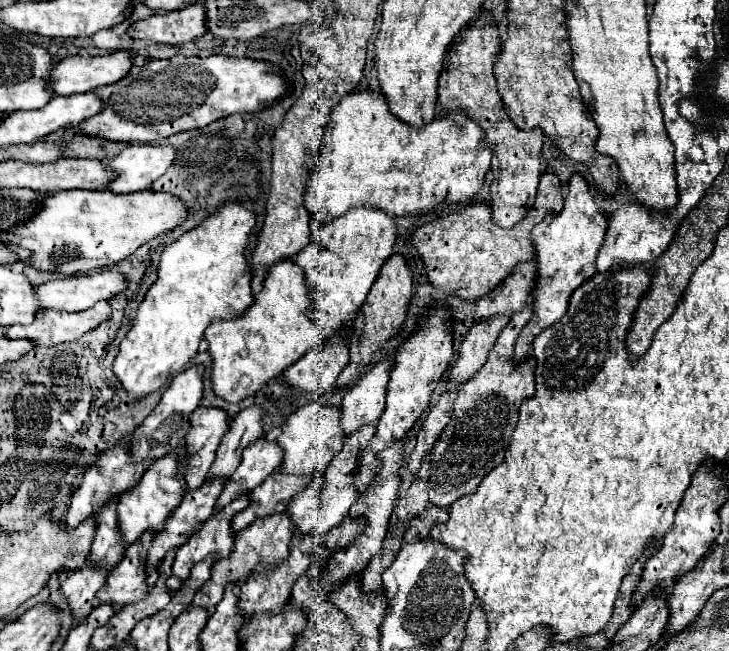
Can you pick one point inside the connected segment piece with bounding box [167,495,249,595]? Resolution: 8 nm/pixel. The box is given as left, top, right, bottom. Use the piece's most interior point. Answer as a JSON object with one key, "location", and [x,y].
{"location":[214,537]}

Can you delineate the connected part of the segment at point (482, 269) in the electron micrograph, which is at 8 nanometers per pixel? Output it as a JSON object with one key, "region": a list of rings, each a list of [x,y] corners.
{"region":[[[455,205],[447,217],[431,221],[417,229],[413,233],[411,245],[417,249],[427,279],[435,289],[447,295],[455,295],[461,301],[477,301],[499,287],[519,263],[535,259],[535,251],[531,251],[533,245],[529,243],[531,229],[537,225],[535,215],[543,213],[531,207],[531,213],[519,225],[513,229],[501,229],[491,221],[491,205]]]}

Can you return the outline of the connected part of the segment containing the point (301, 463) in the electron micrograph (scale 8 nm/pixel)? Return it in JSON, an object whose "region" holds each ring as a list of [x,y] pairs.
{"region":[[[309,403],[301,407],[297,413],[293,413],[291,417],[287,417],[281,427],[281,435],[277,437],[277,445],[285,453],[279,471],[289,475],[323,477],[327,471],[327,463],[331,463],[331,459],[343,447],[343,429],[339,427],[339,419],[341,415],[337,407],[323,407],[319,403]]]}

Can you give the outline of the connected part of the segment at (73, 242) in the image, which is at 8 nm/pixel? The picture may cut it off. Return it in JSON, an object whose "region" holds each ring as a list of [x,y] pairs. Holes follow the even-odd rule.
{"region":[[[151,189],[135,191],[127,195],[115,195],[113,191],[61,191],[55,195],[47,195],[43,199],[41,211],[25,225],[19,225],[13,233],[1,233],[1,241],[21,245],[33,253],[33,257],[25,263],[31,267],[37,267],[41,271],[59,271],[65,275],[75,273],[87,273],[89,269],[103,269],[111,267],[123,259],[127,259],[131,253],[135,253],[143,243],[151,241],[153,237],[167,233],[179,225],[185,223],[189,207],[171,193],[157,193]],[[55,249],[59,249],[59,265],[55,265]]]}

